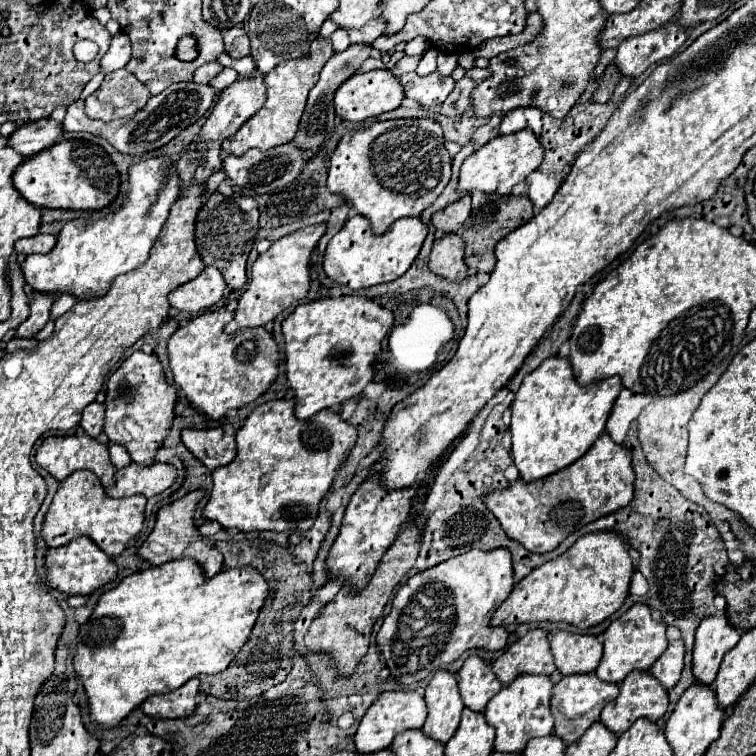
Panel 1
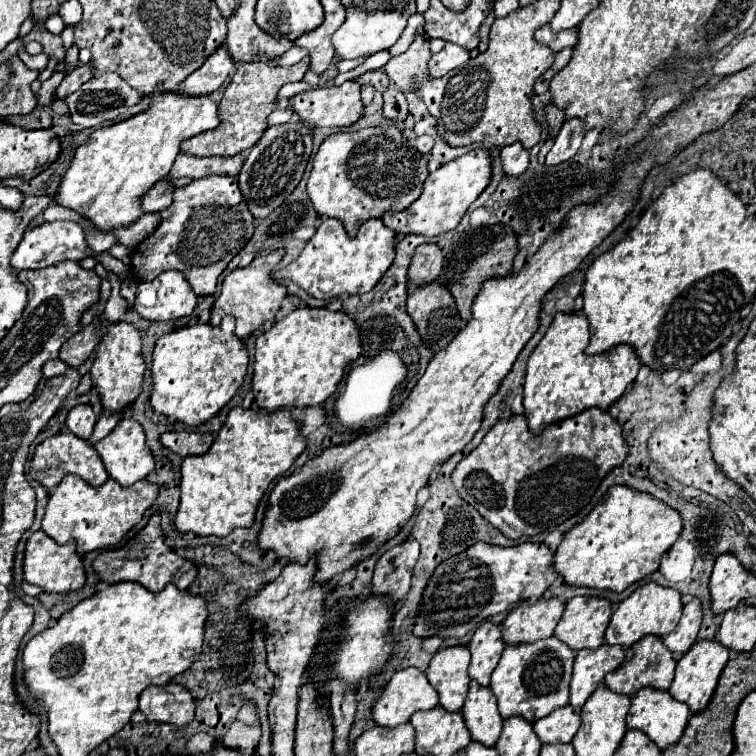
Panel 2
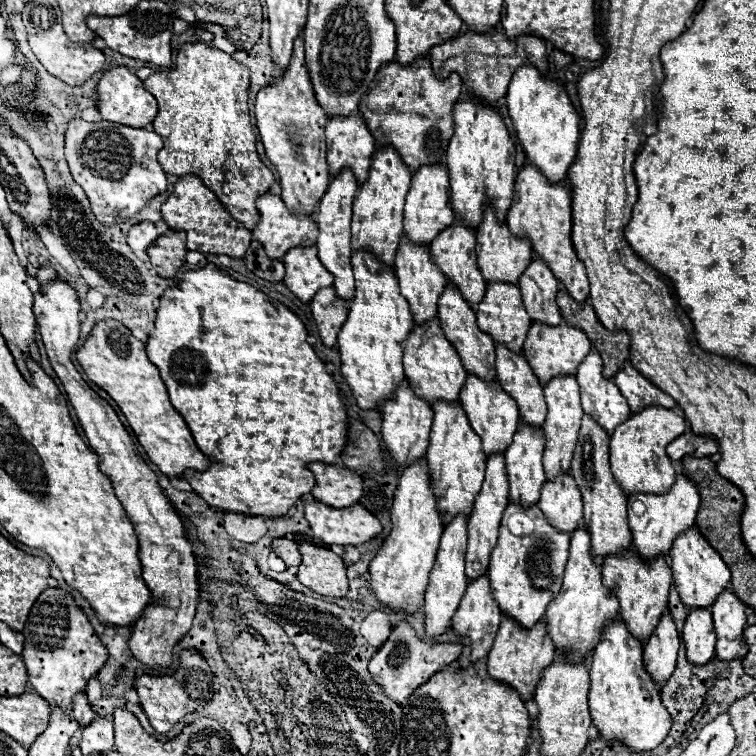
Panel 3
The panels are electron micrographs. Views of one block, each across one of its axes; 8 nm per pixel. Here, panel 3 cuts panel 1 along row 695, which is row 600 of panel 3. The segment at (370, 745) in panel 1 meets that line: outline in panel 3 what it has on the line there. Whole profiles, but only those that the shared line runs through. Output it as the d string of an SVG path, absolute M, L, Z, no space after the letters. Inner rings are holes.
M420 458L406 466L400 474L392 506L392 532L370 562L370 572L366 576L372 592L382 604L406 614L422 608L422 594L428 588L428 574L434 566L442 530L444 526L438 510L438 498L432 492L428 460Z

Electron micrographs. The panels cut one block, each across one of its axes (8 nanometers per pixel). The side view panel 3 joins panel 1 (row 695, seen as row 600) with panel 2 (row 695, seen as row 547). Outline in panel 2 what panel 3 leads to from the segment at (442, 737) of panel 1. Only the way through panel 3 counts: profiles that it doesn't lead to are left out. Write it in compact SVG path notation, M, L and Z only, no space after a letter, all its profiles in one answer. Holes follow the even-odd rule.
M448 646L438 650L426 670L430 684L440 694L440 706L448 712L462 708L470 684L470 652L466 646Z

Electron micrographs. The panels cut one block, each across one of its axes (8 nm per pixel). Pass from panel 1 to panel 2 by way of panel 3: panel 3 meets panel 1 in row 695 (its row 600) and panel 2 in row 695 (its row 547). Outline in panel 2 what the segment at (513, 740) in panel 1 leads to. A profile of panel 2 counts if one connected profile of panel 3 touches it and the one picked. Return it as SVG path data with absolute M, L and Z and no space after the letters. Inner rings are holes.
M556 636L536 640L536 644L508 644L502 652L500 664L492 672L490 682L490 688L498 698L498 710L502 718L522 716L528 722L536 722L556 708L566 706L574 656L576 652Z

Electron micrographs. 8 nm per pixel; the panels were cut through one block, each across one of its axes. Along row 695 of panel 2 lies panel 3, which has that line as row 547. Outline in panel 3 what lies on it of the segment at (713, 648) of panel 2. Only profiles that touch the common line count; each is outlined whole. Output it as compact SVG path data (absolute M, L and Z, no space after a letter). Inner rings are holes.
M696 526L684 530L670 548L670 566L674 572L674 584L678 588L678 594L682 602L694 610L694 608L708 608L714 604L718 594L728 588L730 582L730 570L720 558L720 554L708 544L708 540L698 532Z

